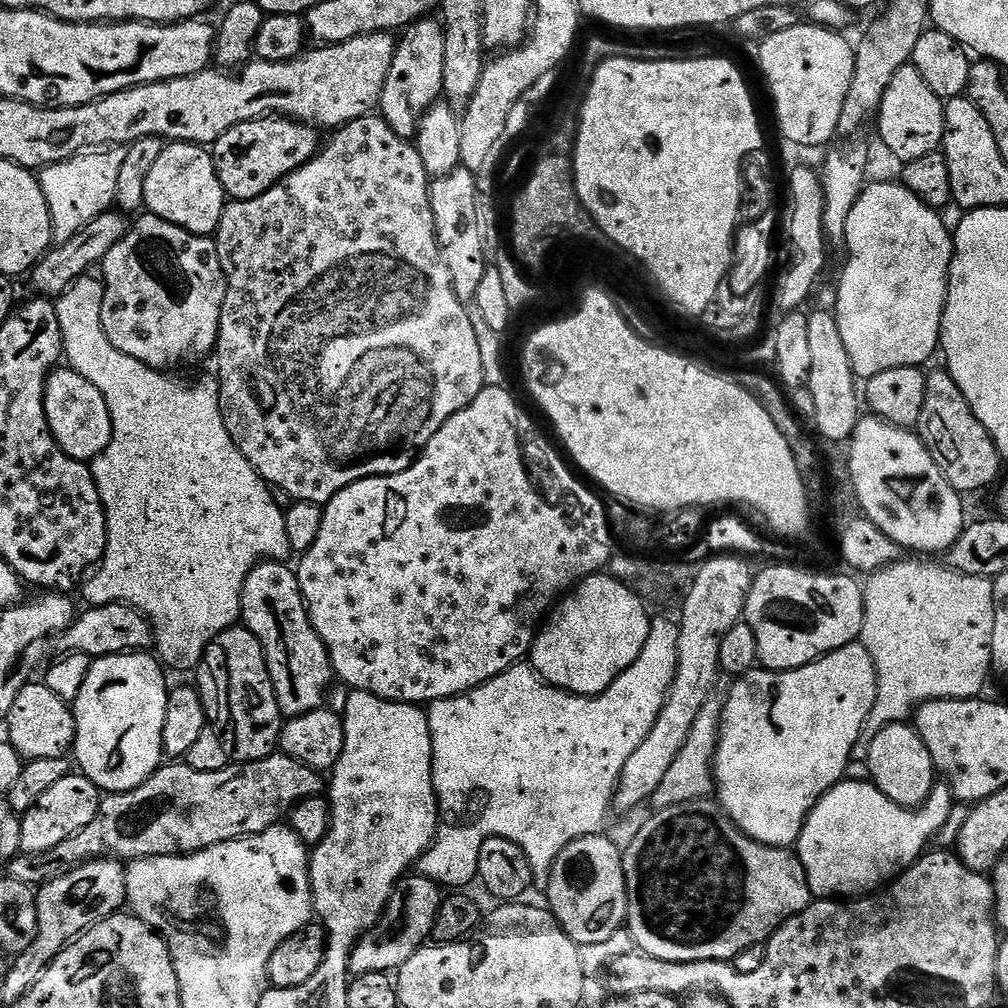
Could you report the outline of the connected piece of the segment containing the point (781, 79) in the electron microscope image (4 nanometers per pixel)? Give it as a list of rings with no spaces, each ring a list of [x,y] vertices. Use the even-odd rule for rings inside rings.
[[[802,22],[794,30],[782,30],[782,34],[774,34],[759,45],[760,68],[776,103],[780,132],[792,144],[816,148],[819,144],[831,145],[832,135],[837,135],[856,61],[853,45],[840,36],[839,31]]]

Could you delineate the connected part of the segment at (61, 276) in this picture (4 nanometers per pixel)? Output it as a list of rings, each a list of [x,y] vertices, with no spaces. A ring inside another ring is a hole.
[[[109,210],[98,218],[94,218],[94,222],[82,226],[82,230],[78,230],[78,234],[74,234],[74,238],[70,238],[70,242],[62,242],[49,248],[44,253],[44,257],[33,266],[30,273],[32,288],[36,291],[33,293],[44,298],[59,298],[79,276],[91,273],[95,264],[97,267],[104,261],[106,254],[110,254],[110,250],[114,250],[114,246],[118,246],[118,242],[122,242],[129,227],[130,220],[125,213],[119,210]]]

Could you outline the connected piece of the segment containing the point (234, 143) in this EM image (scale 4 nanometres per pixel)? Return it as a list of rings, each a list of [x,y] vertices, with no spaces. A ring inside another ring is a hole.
[[[265,114],[226,130],[211,149],[225,193],[232,200],[249,200],[266,194],[268,188],[312,160],[322,144],[319,134],[311,123],[275,114]]]

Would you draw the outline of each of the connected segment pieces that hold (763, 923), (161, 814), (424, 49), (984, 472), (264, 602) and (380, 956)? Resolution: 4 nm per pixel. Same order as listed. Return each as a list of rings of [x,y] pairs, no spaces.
[[[705,798],[675,804],[669,808],[657,808],[651,813],[653,816],[637,830],[623,849],[624,877],[628,891],[628,918],[626,929],[632,935],[635,947],[648,956],[659,960],[722,960],[731,962],[746,946],[755,944],[767,945],[772,935],[781,928],[790,918],[806,910],[814,897],[810,890],[810,882],[806,878],[806,870],[802,866],[799,855],[792,848],[775,848],[757,840],[751,840],[720,807],[715,799]]]
[[[273,754],[262,758],[261,760],[249,760],[247,762],[233,762],[227,768],[222,770],[214,770],[213,772],[199,772],[194,770],[186,762],[168,762],[158,769],[154,775],[146,782],[142,782],[142,786],[138,786],[129,792],[114,792],[105,795],[98,806],[98,814],[94,814],[94,822],[90,822],[90,826],[86,826],[82,830],[78,830],[78,834],[74,834],[70,838],[66,838],[66,842],[61,842],[60,845],[54,846],[54,850],[45,852],[44,854],[20,854],[12,861],[10,865],[10,874],[18,882],[39,886],[46,880],[52,879],[53,876],[59,876],[60,873],[68,871],[70,868],[75,868],[76,865],[84,863],[85,860],[95,860],[104,858],[111,854],[113,857],[119,858],[124,862],[133,860],[144,860],[148,856],[182,856],[190,852],[201,852],[204,848],[209,848],[215,844],[222,842],[230,842],[231,840],[241,840],[243,836],[253,836],[254,834],[262,834],[267,828],[279,825],[280,820],[289,815],[293,806],[298,802],[302,802],[311,796],[319,796],[325,791],[326,780],[321,773],[314,771],[310,766],[306,766],[302,762],[298,762],[294,758],[283,754]]]
[[[439,19],[414,20],[403,29],[396,53],[390,62],[390,74],[386,74],[384,89],[378,105],[379,115],[392,127],[394,134],[403,140],[412,140],[420,128],[420,119],[425,112],[441,99],[442,61],[446,59],[444,26]]]
[[[947,370],[929,371],[927,377],[926,398],[922,402],[918,435],[926,450],[930,450],[930,458],[934,458],[938,470],[942,470],[946,482],[950,482],[956,492],[980,492],[992,483],[993,487],[1001,475],[999,472],[1002,457],[986,426],[978,422],[970,402],[966,402],[962,390],[958,390],[958,382],[954,382]]]
[[[265,560],[255,566],[250,570],[250,574],[246,578],[244,583],[244,589],[240,595],[240,615],[242,617],[243,627],[248,628],[254,634],[254,638],[258,638],[262,642],[262,650],[264,651],[264,657],[268,663],[268,673],[272,679],[272,685],[276,691],[276,697],[280,703],[280,714],[281,717],[291,718],[293,716],[301,716],[307,712],[312,712],[316,708],[325,707],[326,700],[324,700],[324,695],[328,692],[328,687],[331,686],[332,680],[334,684],[334,673],[332,670],[332,663],[328,657],[328,651],[326,646],[322,642],[322,638],[318,638],[318,630],[314,630],[314,626],[310,622],[308,617],[308,607],[304,604],[304,595],[300,589],[300,578],[295,571],[292,572],[288,569],[289,565],[287,563],[281,562],[279,560]]]
[[[406,874],[403,876],[396,883],[396,891],[389,897],[388,904],[385,905],[384,912],[380,915],[379,923],[373,925],[362,939],[357,942],[355,948],[352,949],[348,962],[349,973],[353,977],[357,977],[362,974],[378,974],[379,972],[392,974],[399,970],[418,949],[425,947],[429,943],[432,927],[438,918],[441,899],[442,888],[436,881],[419,874]]]

